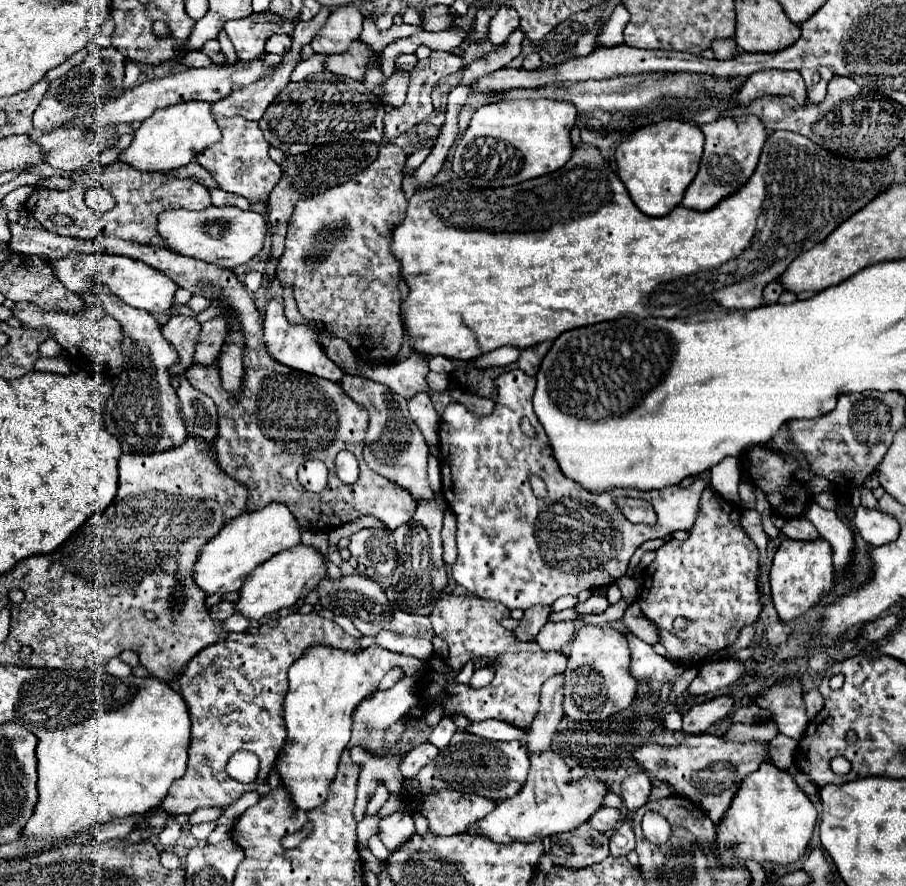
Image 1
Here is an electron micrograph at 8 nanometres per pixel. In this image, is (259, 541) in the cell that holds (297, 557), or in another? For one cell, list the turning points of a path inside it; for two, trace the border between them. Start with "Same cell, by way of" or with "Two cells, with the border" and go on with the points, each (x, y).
Two cells, with the border (240, 592), (246, 578), (261, 563), (301, 543)

